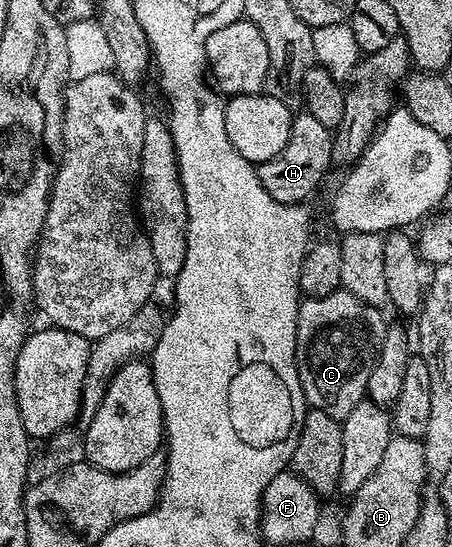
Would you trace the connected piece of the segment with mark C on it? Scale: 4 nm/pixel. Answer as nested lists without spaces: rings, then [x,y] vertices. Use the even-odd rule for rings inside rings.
[[[338,290],[326,296],[311,296],[302,299],[297,306],[297,369],[299,382],[309,408],[323,410],[331,418],[343,421],[355,406],[367,396],[367,378],[371,374],[381,343],[385,337],[387,320],[381,317],[381,308],[371,306],[355,294]]]

